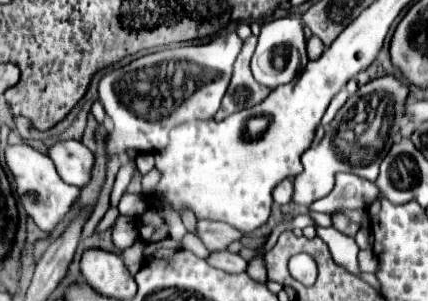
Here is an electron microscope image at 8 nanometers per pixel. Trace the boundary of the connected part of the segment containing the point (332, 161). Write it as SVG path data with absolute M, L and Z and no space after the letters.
M321 141L319 145L309 147L303 157L303 173L293 179L295 183L295 203L299 205L311 205L313 201L321 199L323 195L329 195L335 187L335 175L337 173L353 173L357 177L363 177L367 181L375 181L379 175L379 165L351 165L345 161L339 161L333 147L325 145Z

